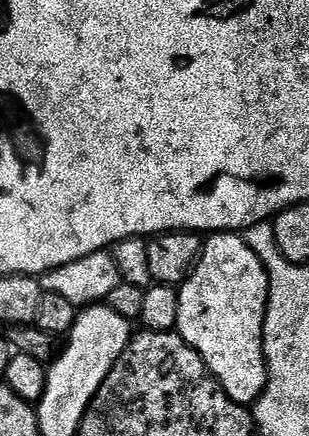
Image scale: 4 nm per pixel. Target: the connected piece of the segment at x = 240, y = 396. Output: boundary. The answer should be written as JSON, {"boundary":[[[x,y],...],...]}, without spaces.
{"boundary":[[[217,231],[204,238],[201,255],[179,286],[176,332],[207,363],[213,378],[236,405],[252,406],[269,382],[265,364],[265,312],[269,276],[255,251],[237,231]]]}

